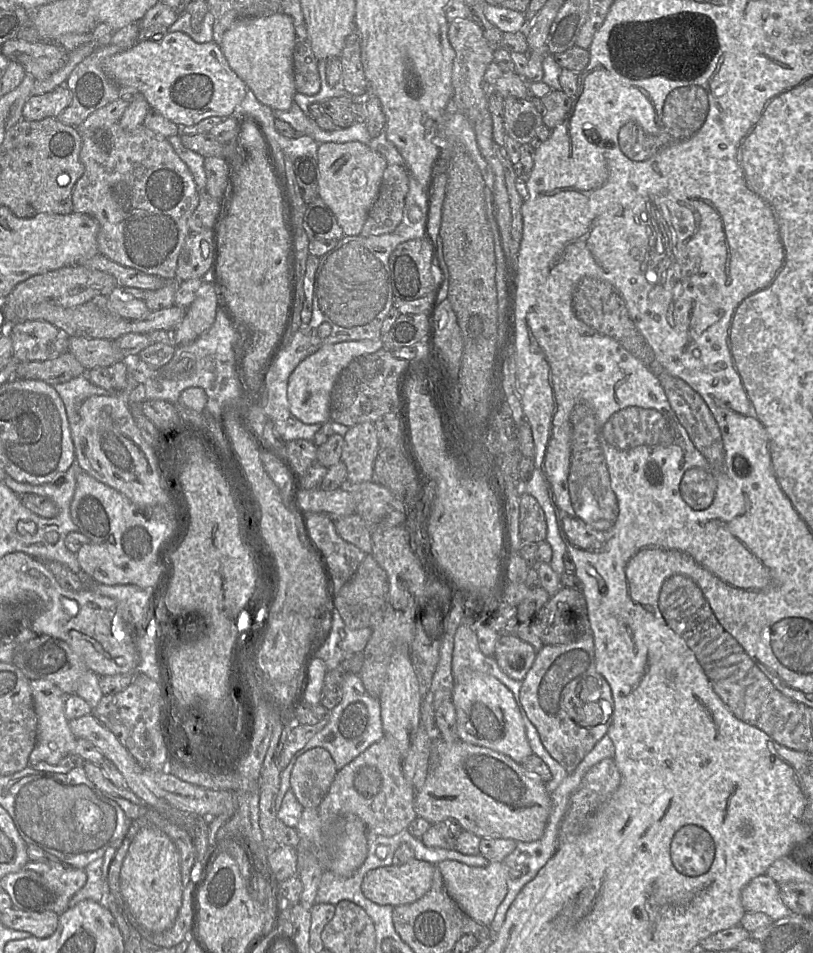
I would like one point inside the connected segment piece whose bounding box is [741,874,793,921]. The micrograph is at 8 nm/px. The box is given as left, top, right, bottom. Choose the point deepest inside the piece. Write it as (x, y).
(761, 894)

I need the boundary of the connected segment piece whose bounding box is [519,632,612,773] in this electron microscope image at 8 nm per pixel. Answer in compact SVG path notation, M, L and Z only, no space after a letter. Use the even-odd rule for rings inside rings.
M586 632L576 642L544 645L536 652L531 668L521 681L519 702L522 710L537 730L547 752L567 773L574 771L595 744L607 734L611 723L607 720L595 726L582 727L576 722L577 709L585 703L579 694L588 677L594 677L597 681L597 689L588 696L588 701L597 702L601 698L612 702L610 687L596 670L592 632Z

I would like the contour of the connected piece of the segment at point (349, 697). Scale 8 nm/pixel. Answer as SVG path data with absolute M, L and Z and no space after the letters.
M346 674L343 681L343 696L340 703L328 710L329 720L326 726L313 736L307 744L297 751L291 762L314 747L326 749L332 756L336 768L340 770L369 746L384 737L380 701L368 694L359 674Z

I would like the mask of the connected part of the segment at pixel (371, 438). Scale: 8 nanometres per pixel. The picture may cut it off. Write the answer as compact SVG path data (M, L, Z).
M364 422L349 427L345 434L340 461L347 467L347 481L362 483L374 480L374 461L379 439L374 423Z

